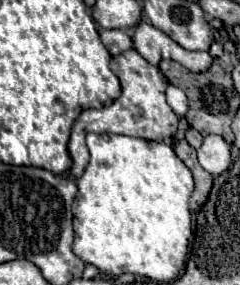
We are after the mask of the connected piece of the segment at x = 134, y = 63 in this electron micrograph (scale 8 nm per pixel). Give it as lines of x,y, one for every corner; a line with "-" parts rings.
131,48
111,58
111,70
121,80
121,90
123,90
121,96
113,104
103,106
99,110
83,110
73,124
71,140
69,140
69,154
73,158
71,172
75,176
79,176
79,172
83,172
83,168
87,166
87,158
89,158
89,150
85,144
87,132
125,134
125,136
145,138
145,140
163,140
177,132
179,116
171,110
171,106
165,100
165,88
169,82
165,80
159,66
149,64
135,48

